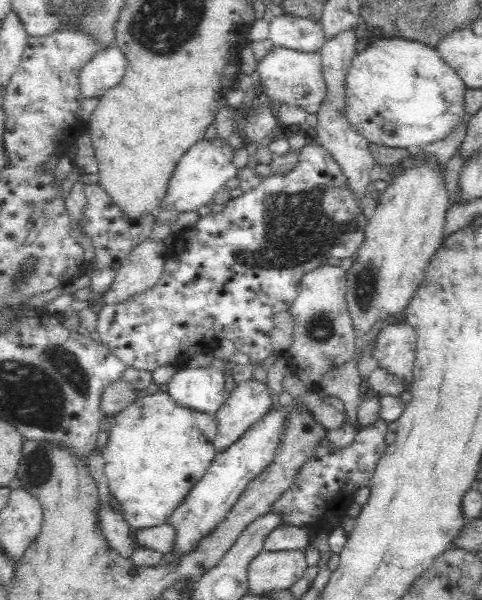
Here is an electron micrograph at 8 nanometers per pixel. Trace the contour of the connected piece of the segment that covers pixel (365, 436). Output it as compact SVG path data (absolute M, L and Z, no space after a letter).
M379 417L374 423L358 429L354 442L344 450L333 450L333 446L324 440L315 451L315 454L307 459L307 462L301 467L294 483L275 501L271 511L281 513L284 524L292 523L300 527L307 527L312 532L312 536L320 529L332 529L330 519L335 517L340 521L341 518L346 516L346 511L353 503L354 492L359 487L369 487L378 462L388 447L385 442L386 432L388 431L387 424Z

